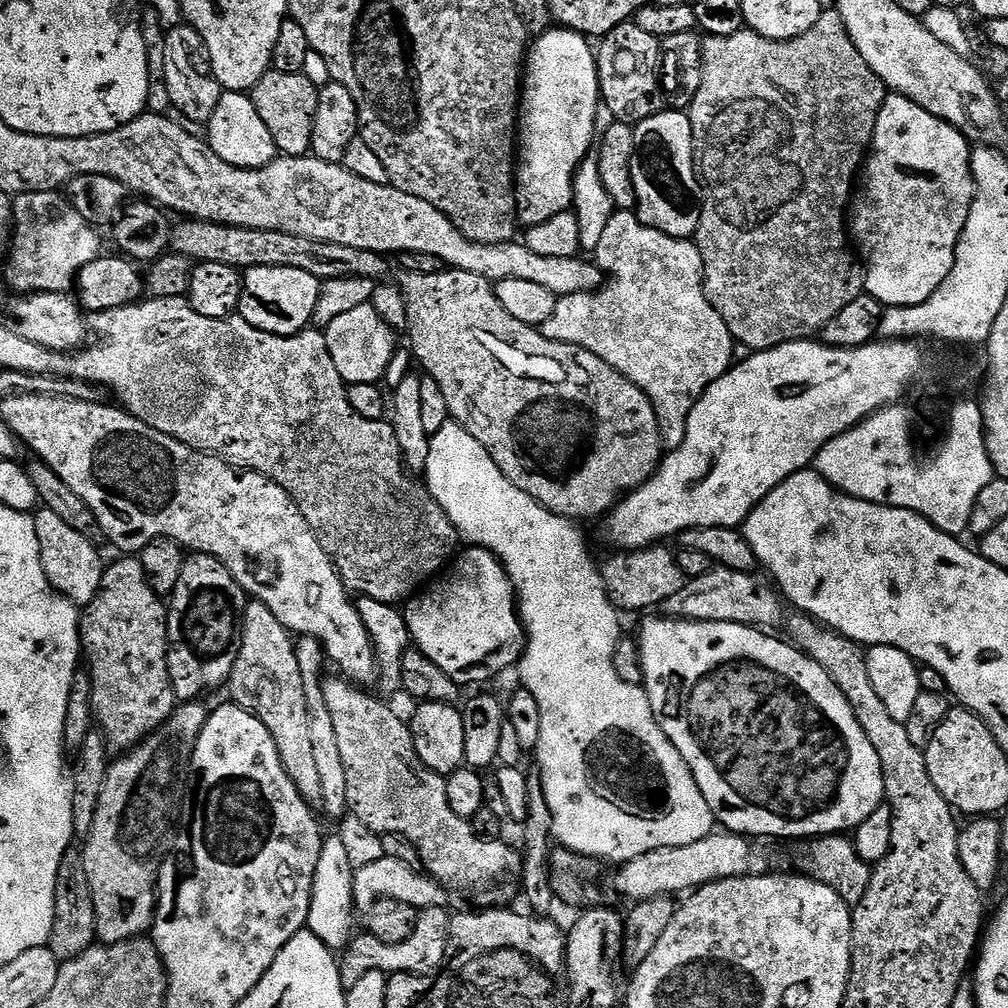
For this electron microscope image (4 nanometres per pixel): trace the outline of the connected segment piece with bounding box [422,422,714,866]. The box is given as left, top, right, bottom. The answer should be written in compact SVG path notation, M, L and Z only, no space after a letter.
M449 422L442 426L430 437L430 456L426 458L426 466L422 473L426 481L428 492L438 502L438 506L454 522L457 532L460 533L461 541L465 545L473 548L485 548L487 552L495 554L500 560L510 582L512 591L516 594L516 606L520 614L520 622L524 626L525 642L524 650L518 665L520 671L520 684L522 688L529 691L538 702L538 709L541 711L541 736L538 738L537 746L534 751L534 757L540 765L540 781L542 790L546 794L546 806L550 806L552 815L552 835L555 843L561 849L577 852L580 856L590 856L601 862L613 860L613 865L619 866L626 860L633 860L647 852L653 852L659 848L673 848L674 846L690 846L690 842L698 842L702 838L713 835L714 817L710 806L706 806L706 798L702 798L702 790L698 790L698 782L694 782L694 774L690 766L678 754L674 742L666 738L662 726L654 718L654 710L650 706L650 698L644 693L643 687L639 684L622 682L614 670L614 646L622 638L620 632L621 613L610 602L610 598L604 589L604 583L600 577L600 569L597 561L592 561L592 556L588 553L588 544L584 541L584 536L579 532L577 525L573 521L567 520L565 516L554 514L546 510L530 494L518 490L502 470L486 454L486 446L478 442L462 425Z

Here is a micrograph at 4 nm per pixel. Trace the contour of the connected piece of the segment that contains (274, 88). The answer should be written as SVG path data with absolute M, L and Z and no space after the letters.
M269 70L250 90L254 110L258 110L258 118L270 130L270 138L274 138L274 146L281 156L306 156L311 153L310 134L314 132L314 113L318 108L320 88L304 76L298 74L282 74Z

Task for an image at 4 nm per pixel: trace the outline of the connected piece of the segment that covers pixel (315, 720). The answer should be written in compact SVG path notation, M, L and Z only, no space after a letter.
M302 636L295 641L298 670L302 674L302 682L306 690L306 702L312 729L310 730L310 743L314 749L314 759L320 782L322 782L322 809L333 822L345 819L348 812L348 799L346 798L346 766L342 766L342 754L338 751L338 740L334 738L334 726L330 722L330 712L326 710L322 675L320 671L326 665L324 648L313 636Z

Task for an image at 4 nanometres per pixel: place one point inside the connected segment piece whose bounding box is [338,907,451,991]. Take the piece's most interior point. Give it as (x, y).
(423, 954)

